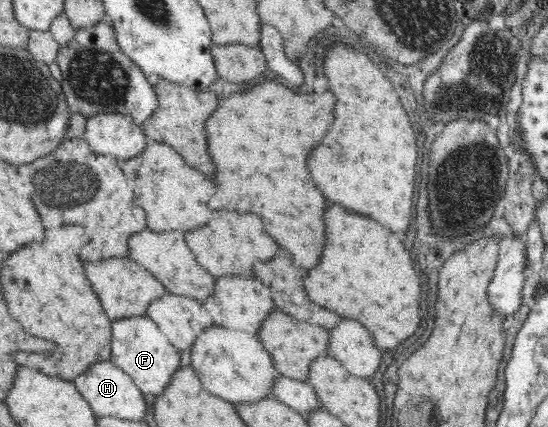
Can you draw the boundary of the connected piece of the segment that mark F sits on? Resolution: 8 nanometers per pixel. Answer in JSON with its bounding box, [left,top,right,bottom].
[111,316,182,396]

